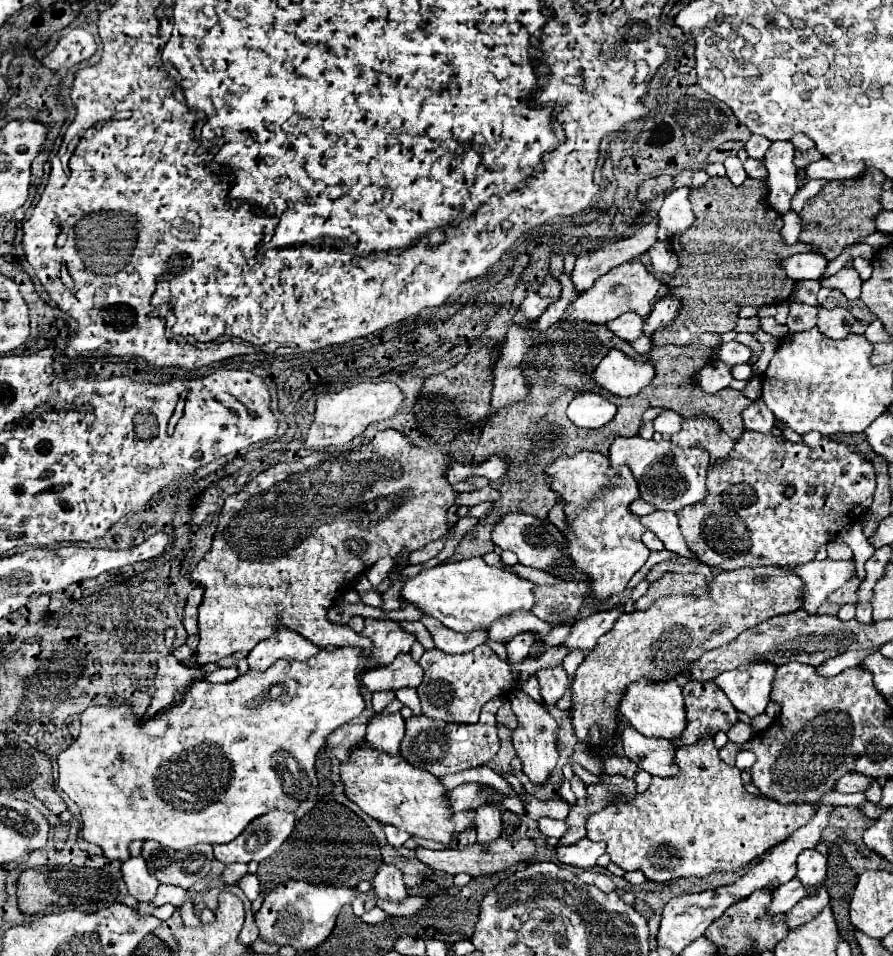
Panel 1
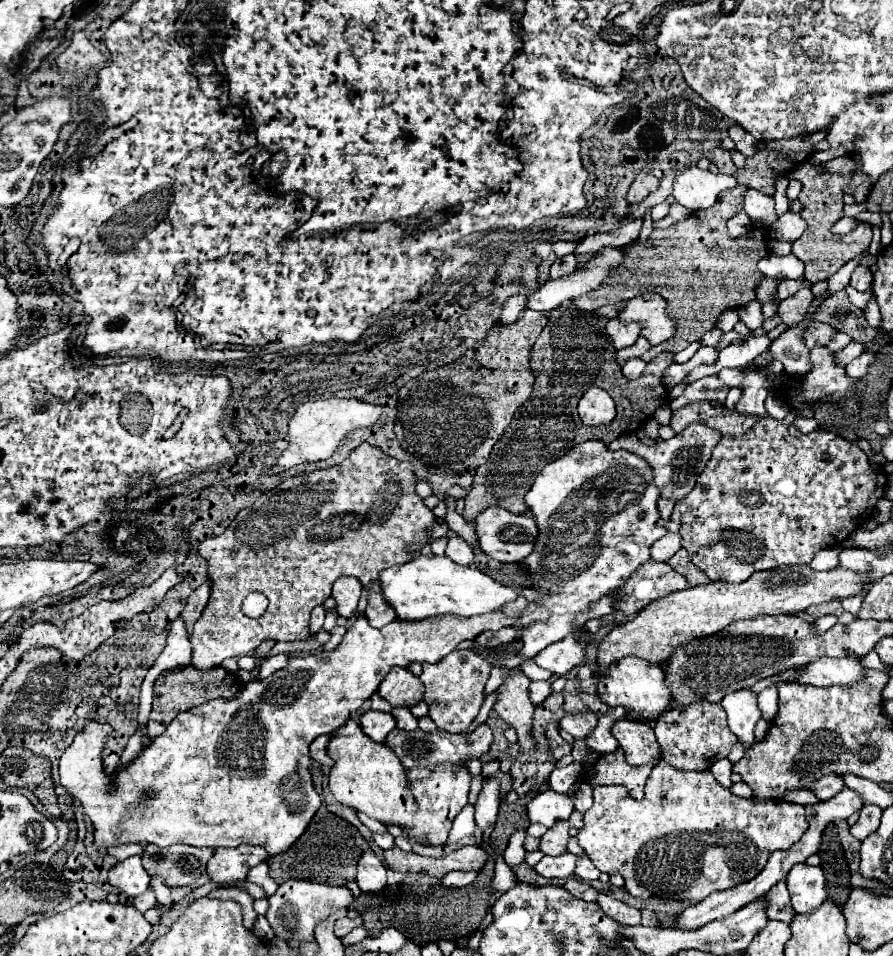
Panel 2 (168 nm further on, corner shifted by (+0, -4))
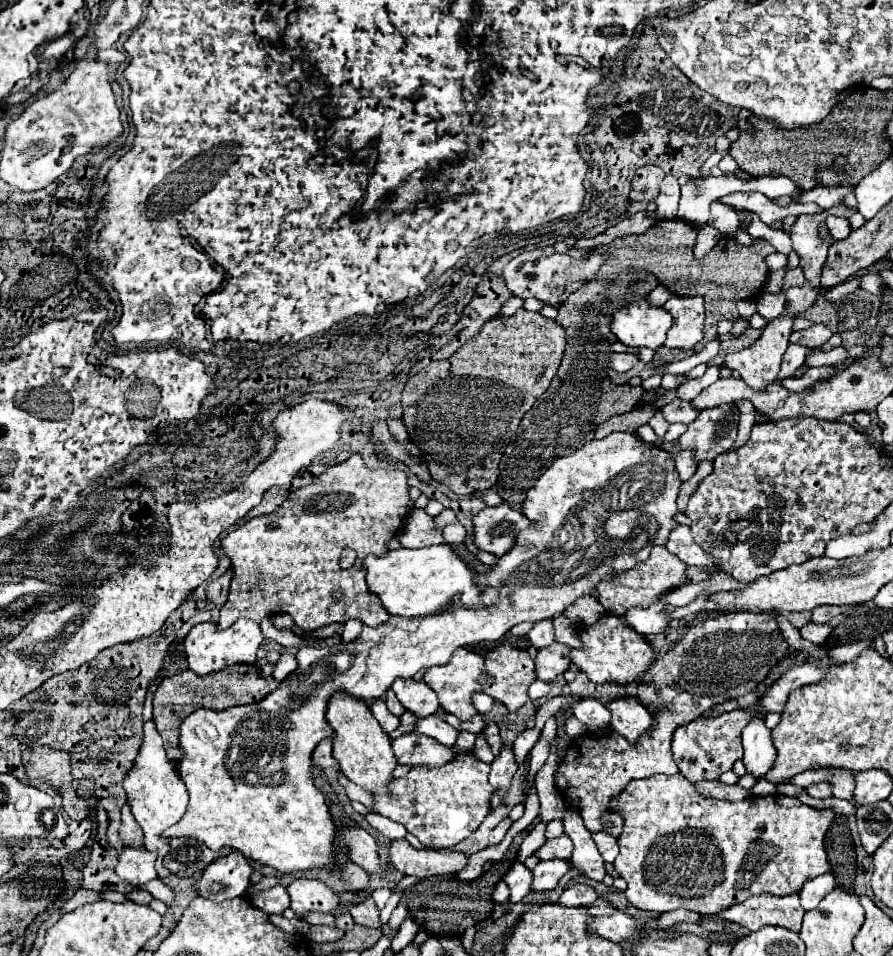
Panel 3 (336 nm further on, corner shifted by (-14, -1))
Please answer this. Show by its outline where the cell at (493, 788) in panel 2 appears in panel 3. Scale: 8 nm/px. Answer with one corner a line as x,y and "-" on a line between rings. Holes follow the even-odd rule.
502,745
500,755
496,755
490,765
492,765
490,785
494,785
498,789
494,793
494,797
492,797
492,807
496,807
496,805
500,805
502,795
510,789
510,781
512,781
514,773
518,771
518,763
516,763
512,745

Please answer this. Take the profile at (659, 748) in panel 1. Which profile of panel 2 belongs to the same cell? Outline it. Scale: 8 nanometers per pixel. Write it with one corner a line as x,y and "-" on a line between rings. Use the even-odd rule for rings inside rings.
622,718
612,726
612,734
624,750
628,764
640,766
648,762
660,762
660,744
656,744
654,730
648,724

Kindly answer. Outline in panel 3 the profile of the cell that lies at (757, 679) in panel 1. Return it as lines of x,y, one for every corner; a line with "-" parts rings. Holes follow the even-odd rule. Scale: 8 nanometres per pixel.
754,717
748,727
742,731
742,745
744,745
744,765
746,773
762,779
774,765
776,749
770,737
770,729
764,725
764,719

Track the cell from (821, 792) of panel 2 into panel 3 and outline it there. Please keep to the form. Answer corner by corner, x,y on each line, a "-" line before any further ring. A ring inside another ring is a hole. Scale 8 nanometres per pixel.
816,783
816,785
806,787
806,793
816,799
828,799
828,797
832,797
832,787
826,783

